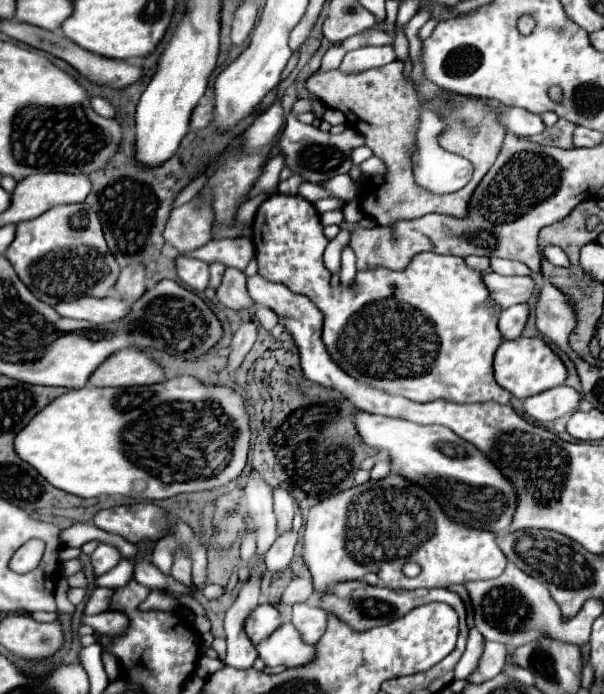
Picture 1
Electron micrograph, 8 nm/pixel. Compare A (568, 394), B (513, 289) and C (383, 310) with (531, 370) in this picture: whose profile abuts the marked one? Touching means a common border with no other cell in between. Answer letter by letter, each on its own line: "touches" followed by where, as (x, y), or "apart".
A: touches (546, 389)
B: apart
C: touches (493, 372)

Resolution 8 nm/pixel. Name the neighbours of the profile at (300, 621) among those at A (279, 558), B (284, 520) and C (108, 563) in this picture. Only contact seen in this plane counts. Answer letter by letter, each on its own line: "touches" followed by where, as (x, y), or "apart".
A: apart
B: apart
C: apart

